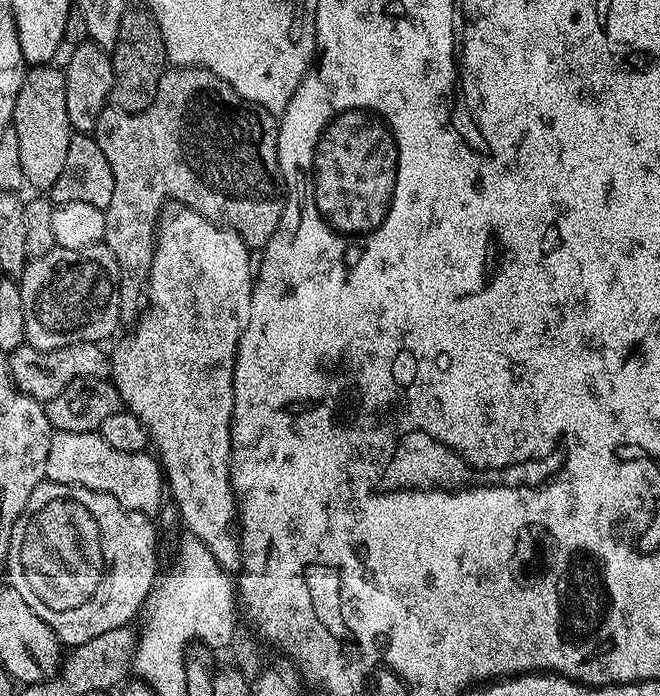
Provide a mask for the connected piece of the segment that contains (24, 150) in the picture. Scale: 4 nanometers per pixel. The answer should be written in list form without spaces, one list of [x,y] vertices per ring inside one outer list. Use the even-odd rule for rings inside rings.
[[[32,66],[22,78],[18,98],[14,102],[11,131],[18,138],[18,158],[22,162],[22,174],[27,187],[50,190],[66,166],[66,150],[70,150],[70,138],[74,135],[66,110],[66,78],[56,66]]]

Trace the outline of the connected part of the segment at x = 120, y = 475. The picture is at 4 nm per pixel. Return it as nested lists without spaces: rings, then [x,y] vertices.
[[[53,431],[44,475],[59,484],[73,484],[110,494],[130,512],[153,514],[166,500],[166,481],[159,459],[147,451],[114,450],[99,432]]]

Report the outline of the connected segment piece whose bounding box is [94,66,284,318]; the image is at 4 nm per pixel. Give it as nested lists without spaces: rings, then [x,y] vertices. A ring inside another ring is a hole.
[[[172,66],[165,71],[165,74],[162,79],[158,82],[158,94],[154,94],[154,102],[150,102],[150,106],[146,106],[146,110],[142,110],[141,112],[123,112],[121,108],[117,108],[115,106],[105,106],[101,112],[97,116],[97,122],[96,127],[94,129],[94,135],[96,138],[96,141],[98,142],[98,146],[102,146],[102,154],[106,154],[106,162],[110,162],[110,174],[114,174],[114,195],[110,198],[110,206],[106,209],[104,209],[104,238],[103,243],[107,244],[108,249],[111,250],[111,252],[114,254],[114,258],[118,262],[118,266],[120,267],[120,314],[121,317],[128,318],[128,316],[135,317],[137,313],[141,311],[142,308],[142,301],[145,299],[146,296],[146,283],[148,281],[148,274],[150,270],[150,266],[152,265],[152,249],[154,247],[154,229],[157,227],[156,224],[156,215],[160,212],[160,207],[164,204],[164,199],[169,196],[172,200],[181,200],[181,205],[187,206],[191,211],[194,212],[200,212],[202,215],[209,217],[209,218],[219,218],[227,227],[233,228],[235,232],[240,233],[240,237],[243,238],[244,243],[249,246],[263,246],[266,241],[268,241],[274,230],[276,229],[276,226],[278,222],[280,221],[280,215],[282,214],[282,210],[284,209],[284,201],[282,199],[282,192],[281,189],[278,187],[277,181],[274,179],[272,181],[272,176],[270,173],[268,173],[268,168],[266,165],[264,165],[264,156],[262,153],[260,153],[260,148],[258,145],[255,144],[254,141],[252,141],[252,136],[250,133],[247,132],[246,129],[243,128],[240,124],[235,124],[234,121],[231,120],[228,115],[232,112],[232,103],[237,103],[238,97],[236,94],[236,91],[234,91],[222,78],[218,78],[214,72],[211,72],[210,70],[206,70],[205,68],[201,68],[199,66]]]

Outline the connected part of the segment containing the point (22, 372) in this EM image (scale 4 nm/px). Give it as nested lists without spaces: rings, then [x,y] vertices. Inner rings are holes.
[[[27,342],[14,349],[8,356],[8,373],[19,392],[25,392],[34,400],[47,402],[60,394],[70,382],[84,376],[107,377],[110,360],[99,343],[67,344],[54,350],[38,350]]]

